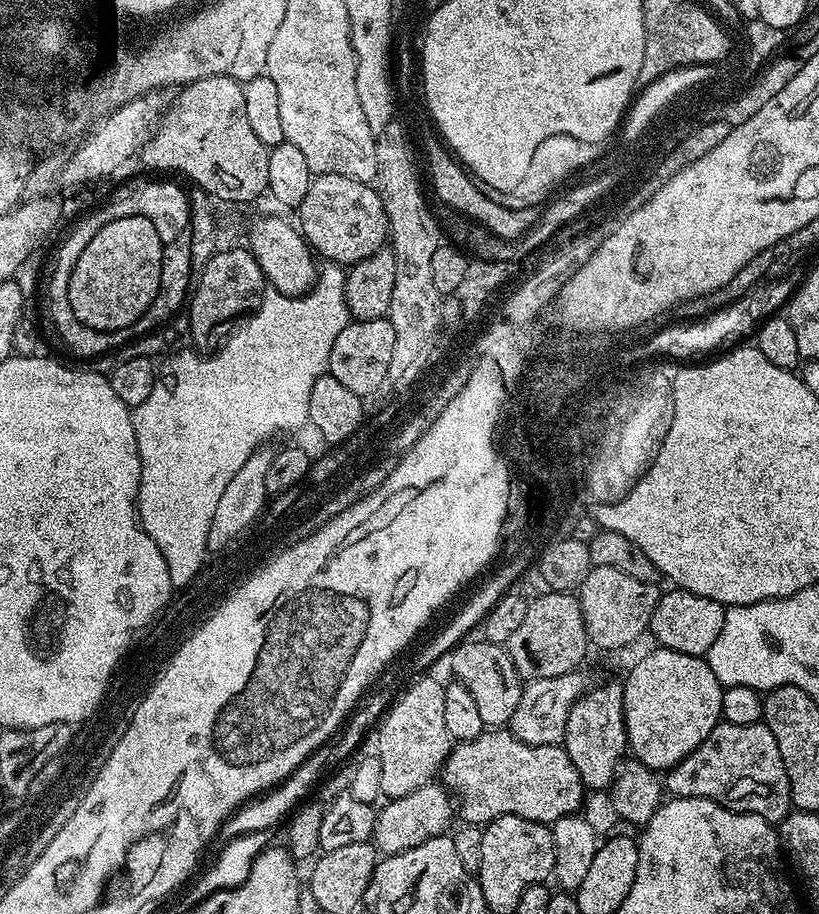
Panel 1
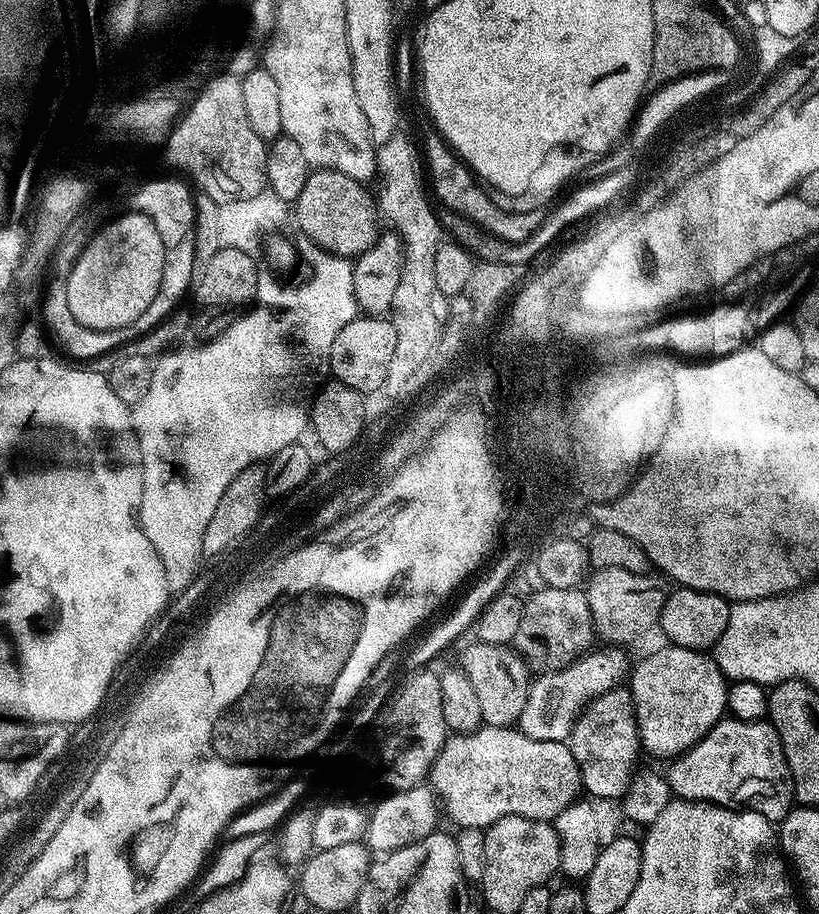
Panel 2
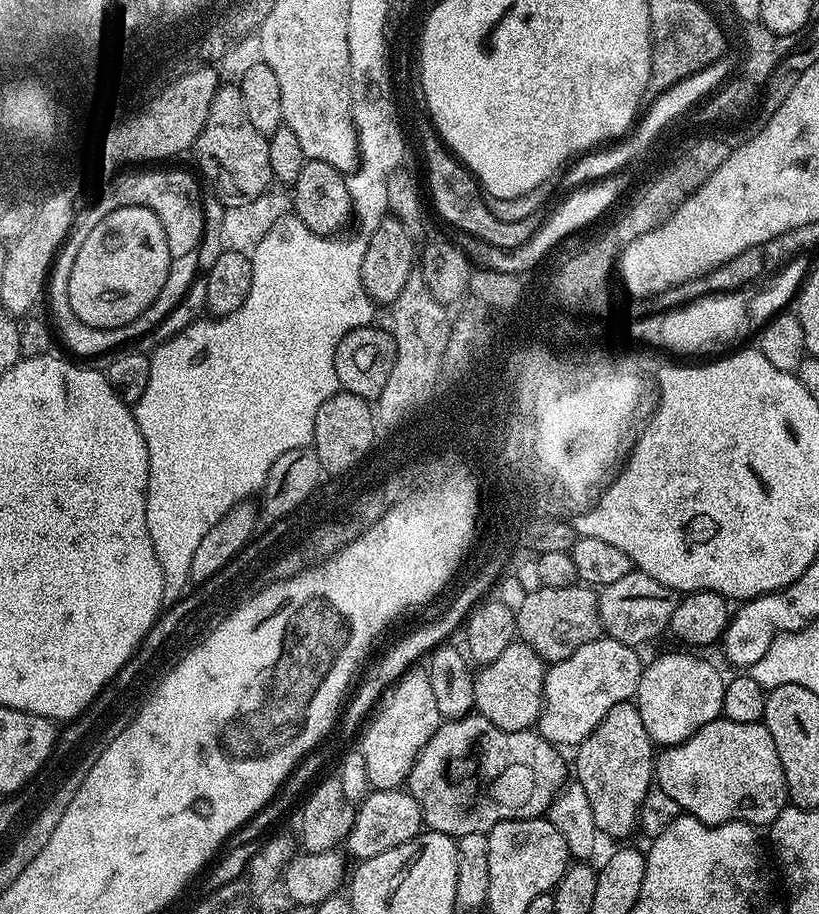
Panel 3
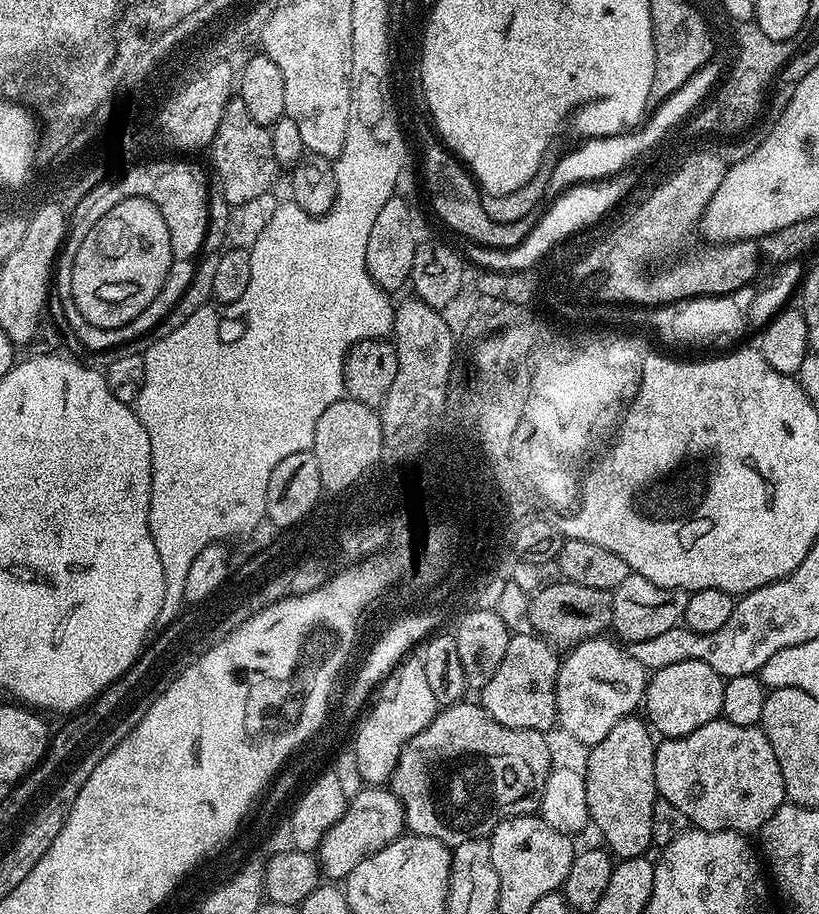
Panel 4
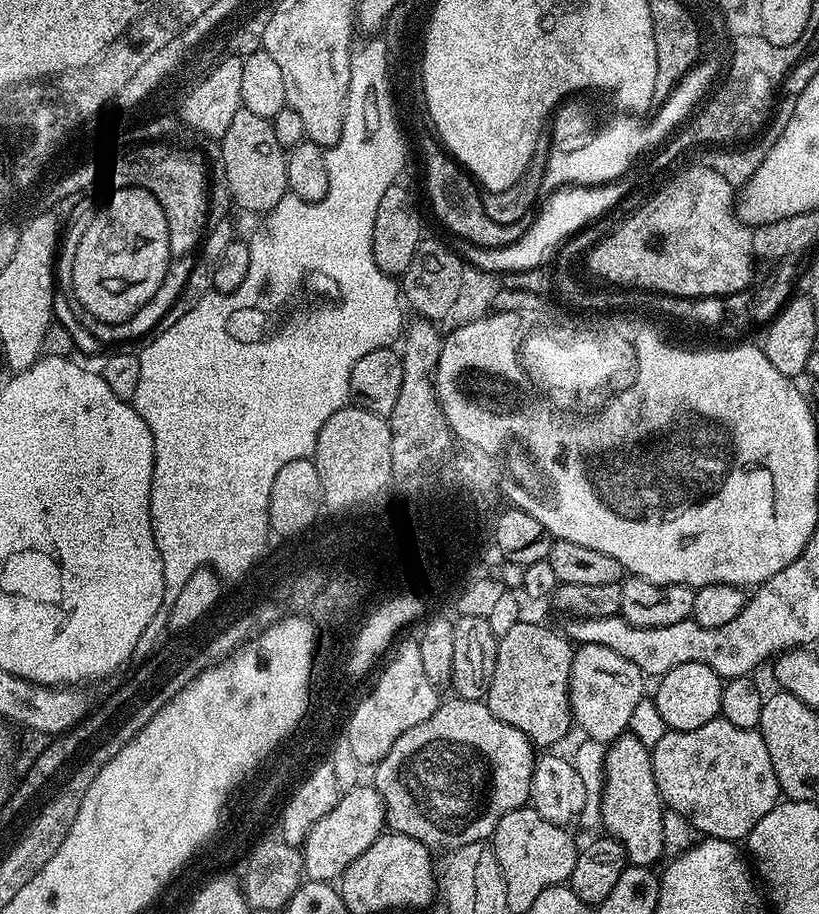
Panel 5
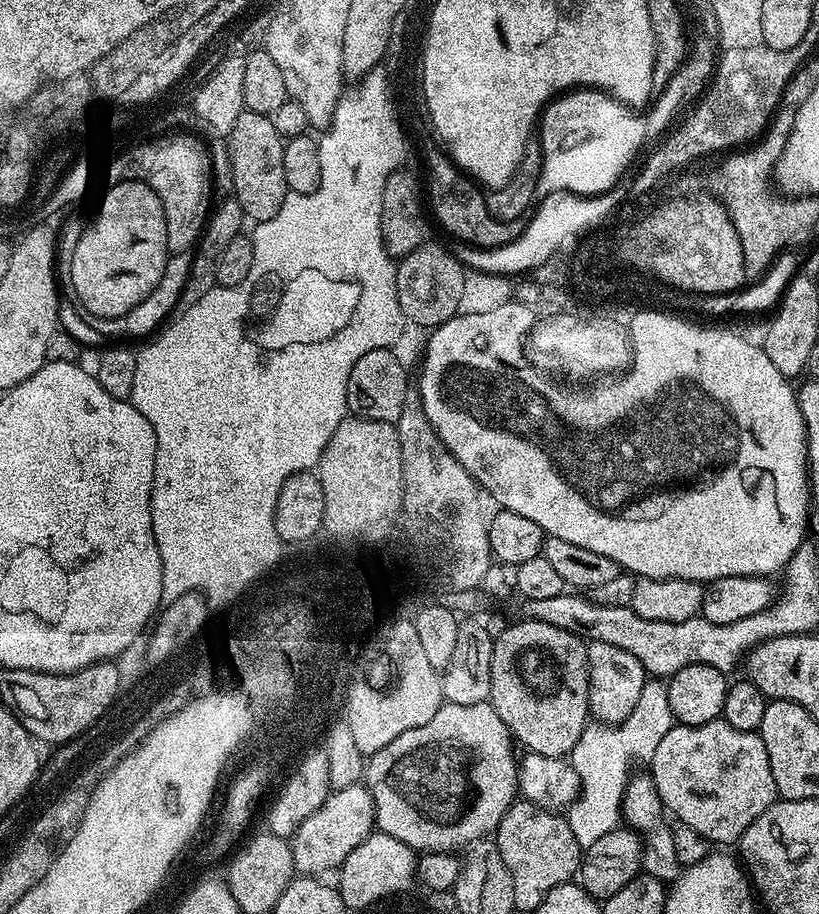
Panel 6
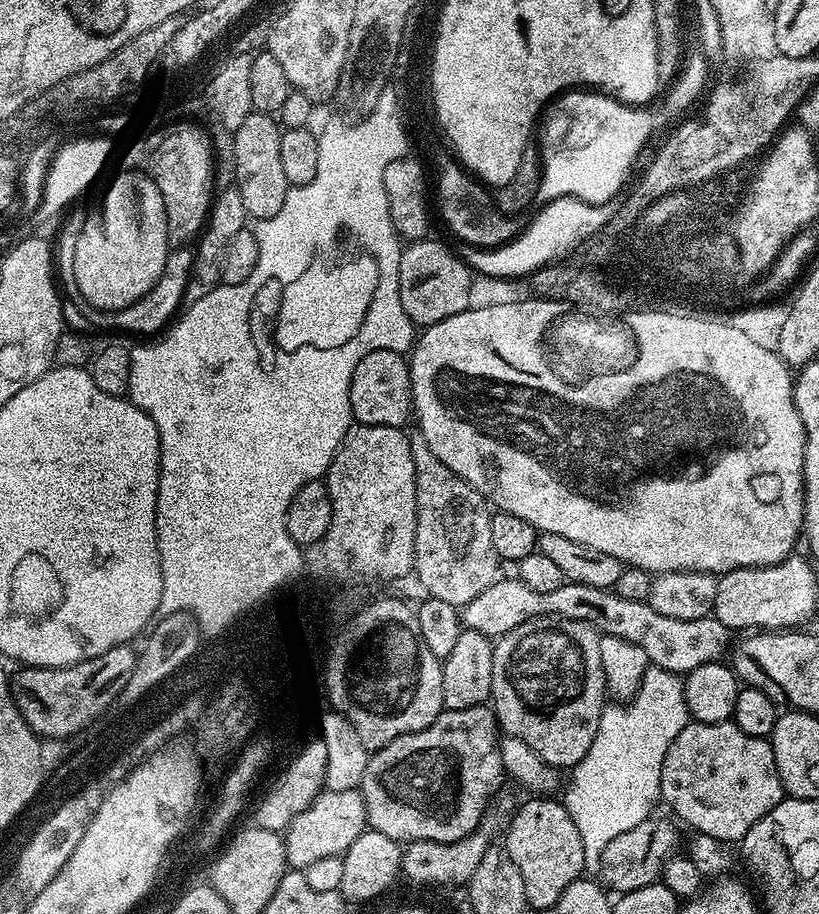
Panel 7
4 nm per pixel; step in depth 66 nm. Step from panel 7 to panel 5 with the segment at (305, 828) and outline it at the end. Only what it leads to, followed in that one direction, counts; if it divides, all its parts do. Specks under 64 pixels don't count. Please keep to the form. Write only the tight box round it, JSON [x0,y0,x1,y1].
[302,782,386,882]

